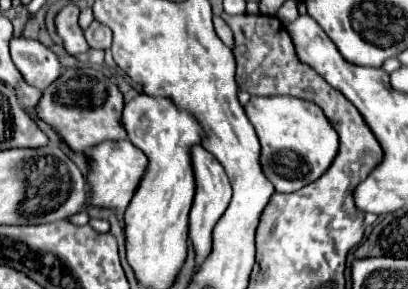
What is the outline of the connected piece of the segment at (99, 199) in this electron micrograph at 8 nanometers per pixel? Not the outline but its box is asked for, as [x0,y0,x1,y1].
[86,141,146,211]

